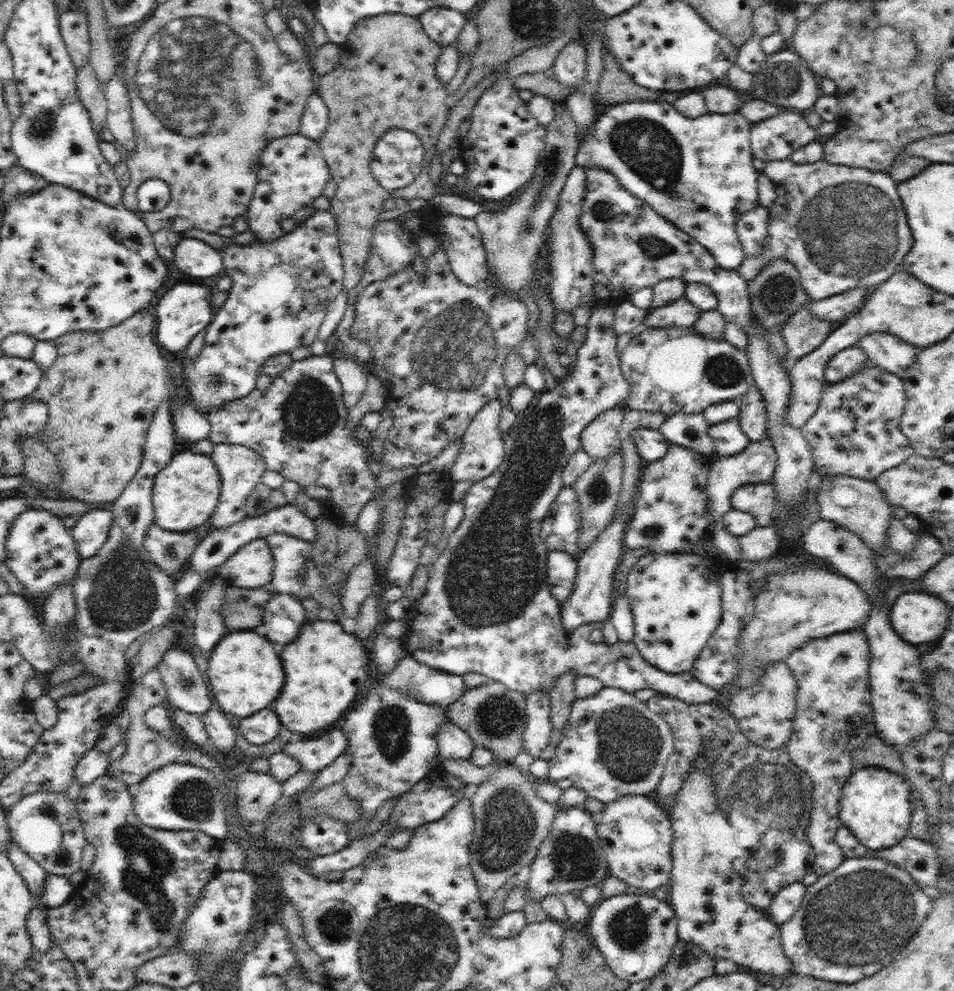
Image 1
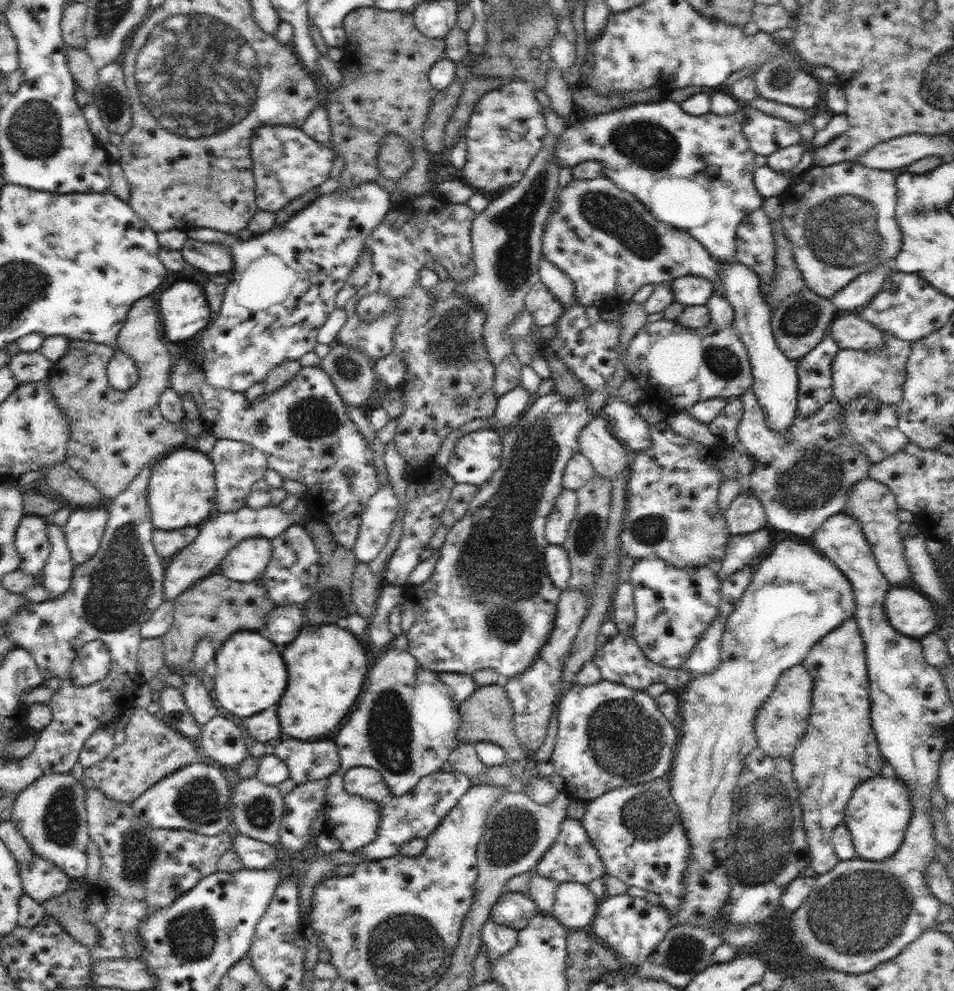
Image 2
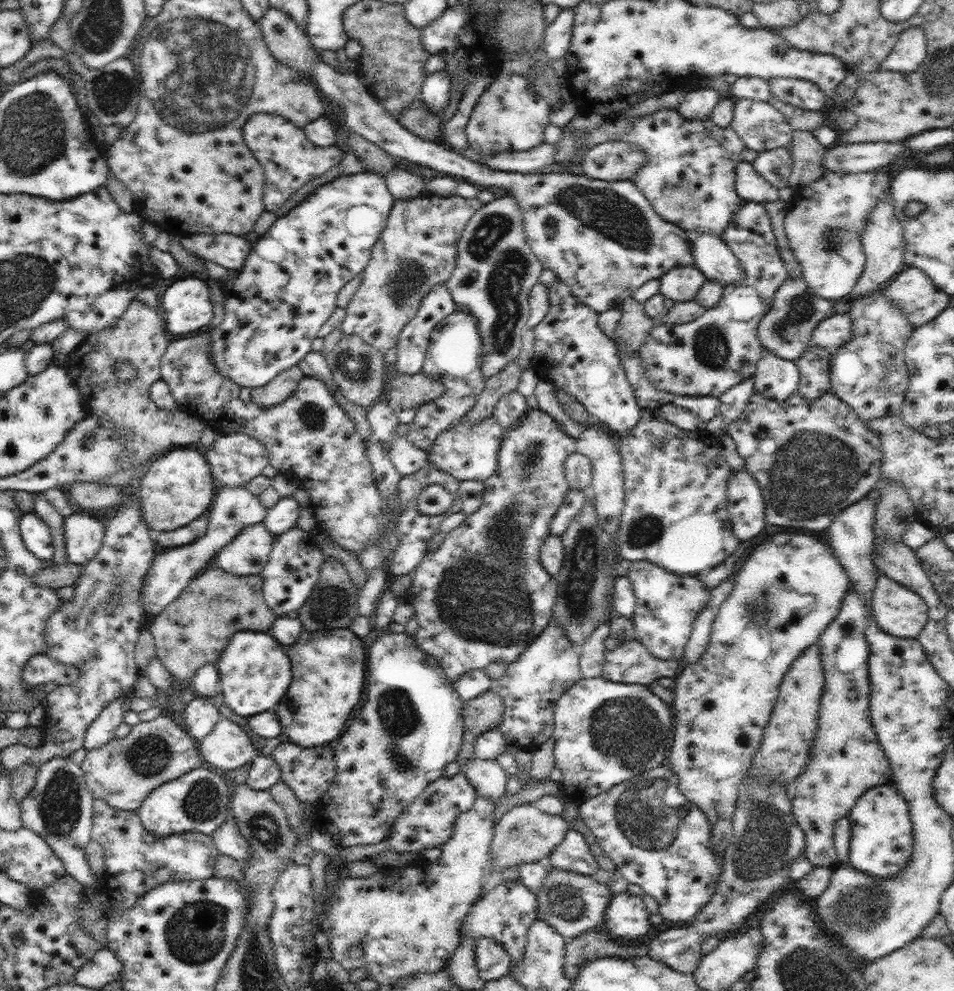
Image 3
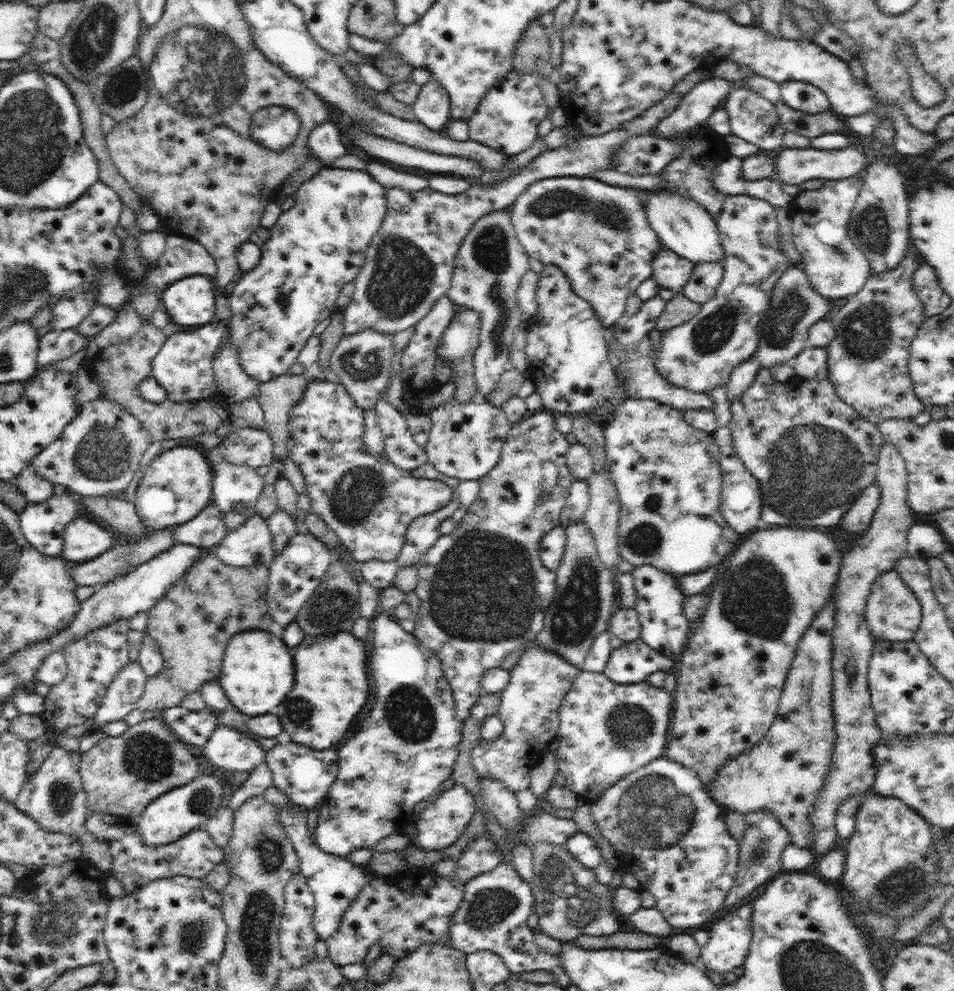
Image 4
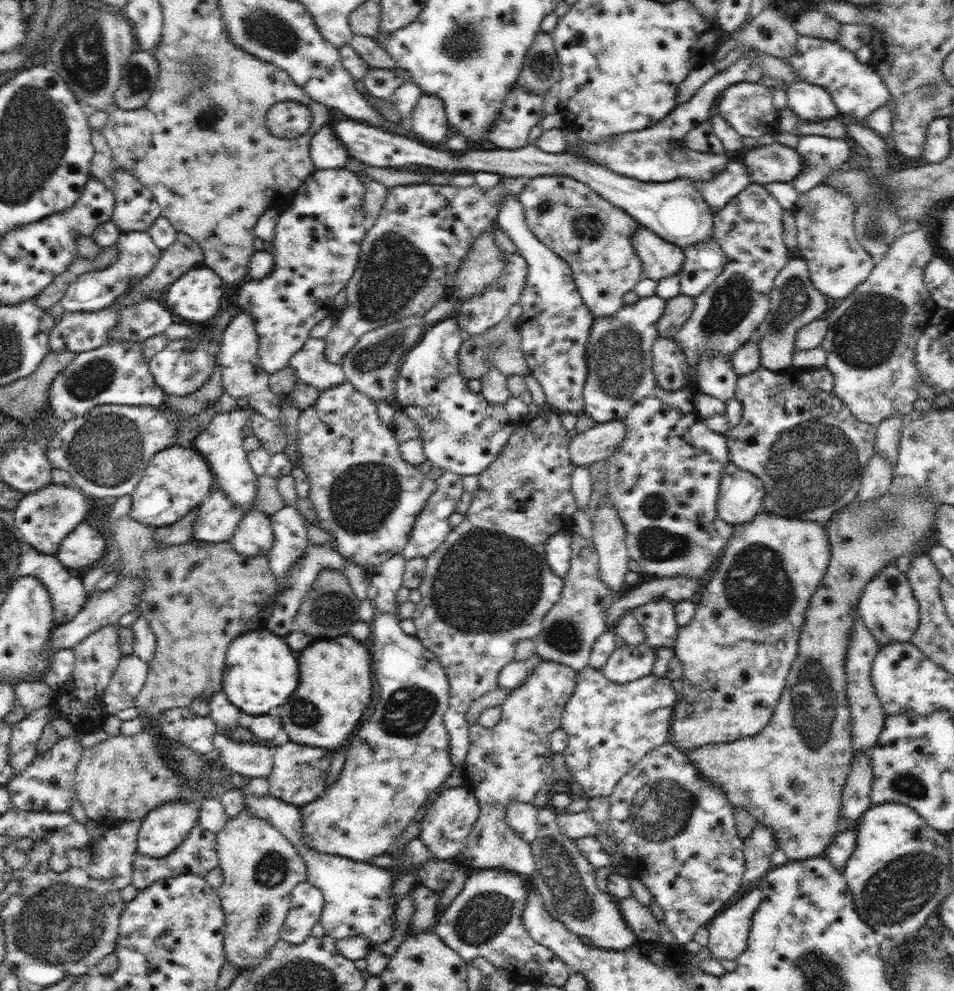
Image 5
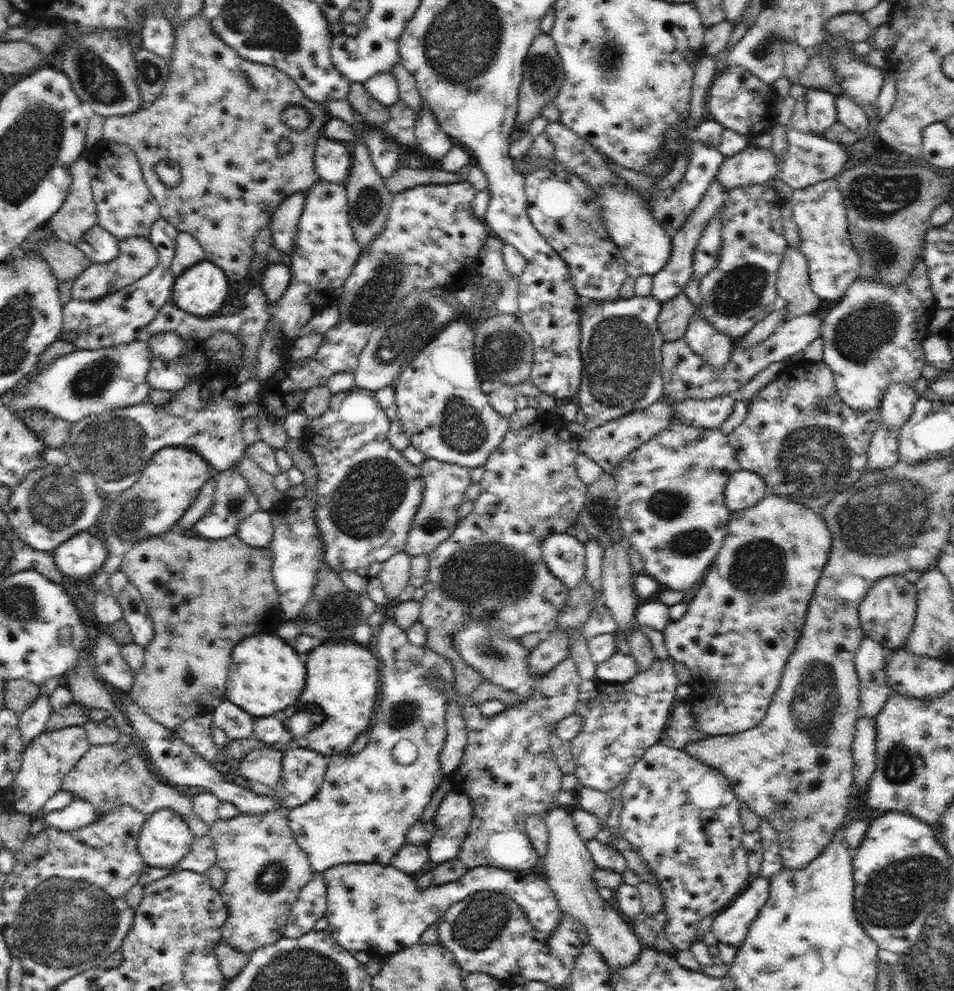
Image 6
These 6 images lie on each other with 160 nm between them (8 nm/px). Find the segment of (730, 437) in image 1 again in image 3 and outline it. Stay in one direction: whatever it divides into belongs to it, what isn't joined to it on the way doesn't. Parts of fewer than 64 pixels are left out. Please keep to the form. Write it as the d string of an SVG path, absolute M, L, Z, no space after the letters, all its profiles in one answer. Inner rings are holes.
M750 377L719 397L719 413L722 414L724 429L740 417L754 392L754 380Z

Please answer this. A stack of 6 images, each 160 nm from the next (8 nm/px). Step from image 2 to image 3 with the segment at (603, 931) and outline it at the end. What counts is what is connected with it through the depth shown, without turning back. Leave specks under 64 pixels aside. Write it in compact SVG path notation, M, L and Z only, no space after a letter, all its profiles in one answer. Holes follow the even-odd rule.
M628 891L615 893L606 908L606 926L612 936L624 941L642 938L652 928L643 898Z

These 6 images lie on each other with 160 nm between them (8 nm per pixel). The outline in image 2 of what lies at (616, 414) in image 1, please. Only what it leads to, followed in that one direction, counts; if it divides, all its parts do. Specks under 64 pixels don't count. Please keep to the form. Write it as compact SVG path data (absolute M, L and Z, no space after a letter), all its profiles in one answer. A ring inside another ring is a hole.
M595 417L579 435L579 452L591 463L595 474L613 480L630 464L630 452L615 437L606 417Z

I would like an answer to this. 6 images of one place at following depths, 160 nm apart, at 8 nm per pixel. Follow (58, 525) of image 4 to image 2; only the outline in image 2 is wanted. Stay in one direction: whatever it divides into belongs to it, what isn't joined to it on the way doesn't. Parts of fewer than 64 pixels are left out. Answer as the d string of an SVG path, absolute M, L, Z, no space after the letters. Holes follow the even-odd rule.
M25 514L15 532L15 549L20 555L22 572L41 576L50 556L48 519L41 515Z

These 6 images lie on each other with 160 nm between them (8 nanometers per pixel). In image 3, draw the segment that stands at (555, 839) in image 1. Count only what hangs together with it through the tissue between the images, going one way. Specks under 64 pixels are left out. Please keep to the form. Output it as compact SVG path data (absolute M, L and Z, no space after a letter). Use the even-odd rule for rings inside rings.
M572 827L567 830L563 842L546 858L545 864L558 871L571 871L586 876L594 876L599 870L598 862L594 860L584 836Z

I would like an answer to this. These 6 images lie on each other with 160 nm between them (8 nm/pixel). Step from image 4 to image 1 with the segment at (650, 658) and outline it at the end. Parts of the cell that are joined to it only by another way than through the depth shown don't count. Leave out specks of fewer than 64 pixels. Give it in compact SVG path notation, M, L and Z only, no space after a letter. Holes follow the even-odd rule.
M602 303L596 304L591 310L591 317L587 324L588 333L585 333L584 340L577 345L578 360L572 374L564 377L564 380L557 382L556 386L552 390L547 390L538 398L538 404L530 409L520 420L520 424L514 424L514 428L508 431L508 438L504 440L505 444L505 457L502 464L498 466L496 470L481 481L472 483L471 488L468 490L466 497L464 498L465 515L462 522L456 526L455 531L449 536L446 548L434 558L433 562L427 567L429 572L429 579L427 581L427 587L425 593L420 599L412 600L412 607L409 610L407 616L408 630L403 637L403 643L406 645L407 650L412 650L412 657L423 665L434 667L438 670L446 671L447 673L454 673L458 675L466 674L467 672L479 672L486 676L489 680L501 682L506 688L510 690L519 690L526 694L532 694L539 690L547 690L550 692L555 685L556 679L561 674L568 672L573 668L573 673L580 676L594 676L596 677L604 687L621 687L626 692L636 692L636 690L642 690L642 688L652 688L656 693L662 693L669 697L681 699L684 703L690 705L703 705L704 703L713 702L715 698L719 697L719 692L702 684L697 678L692 676L691 671L686 671L678 674L670 674L652 666L644 657L640 654L637 646L633 643L627 644L626 642L617 642L616 645L608 645L605 643L590 642L590 632L592 627L590 625L582 625L579 633L571 638L564 634L565 628L563 627L561 603L558 602L553 594L550 592L550 587L547 585L547 554L545 542L541 539L541 524L542 521L548 516L550 506L556 501L560 490L563 486L563 470L566 463L569 461L570 455L574 454L581 447L581 435L586 429L586 426L590 425L601 412L605 410L618 407L622 402L626 402L630 398L630 383L624 378L620 364L619 353L616 350L615 330L613 324L616 317L616 310L610 308L610 306Z

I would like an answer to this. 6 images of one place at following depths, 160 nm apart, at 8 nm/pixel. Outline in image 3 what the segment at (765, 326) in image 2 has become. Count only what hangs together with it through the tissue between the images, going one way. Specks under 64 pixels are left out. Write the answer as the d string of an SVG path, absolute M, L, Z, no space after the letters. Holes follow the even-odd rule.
M694 231L689 233L692 256L695 260L694 266L705 274L707 280L719 282L723 287L726 287L727 284L733 284L743 277L743 266L740 264L738 257L720 236L710 232ZM763 348L762 359L759 360L753 375L754 391L766 398L774 399L780 403L786 403L788 398L798 391L799 370L796 361L788 361L772 354L767 348Z

